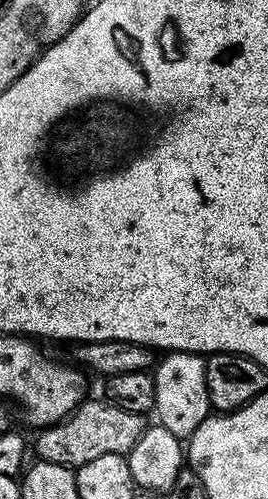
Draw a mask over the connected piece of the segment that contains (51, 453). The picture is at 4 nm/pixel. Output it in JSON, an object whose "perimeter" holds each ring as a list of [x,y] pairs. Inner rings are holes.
{"perimeter":[[[105,400],[90,401],[82,401],[63,422],[43,426],[37,431],[38,439],[32,442],[32,447],[41,461],[77,468],[99,456],[130,453],[147,428],[147,419],[136,412],[124,412],[124,408],[116,408]]]}

